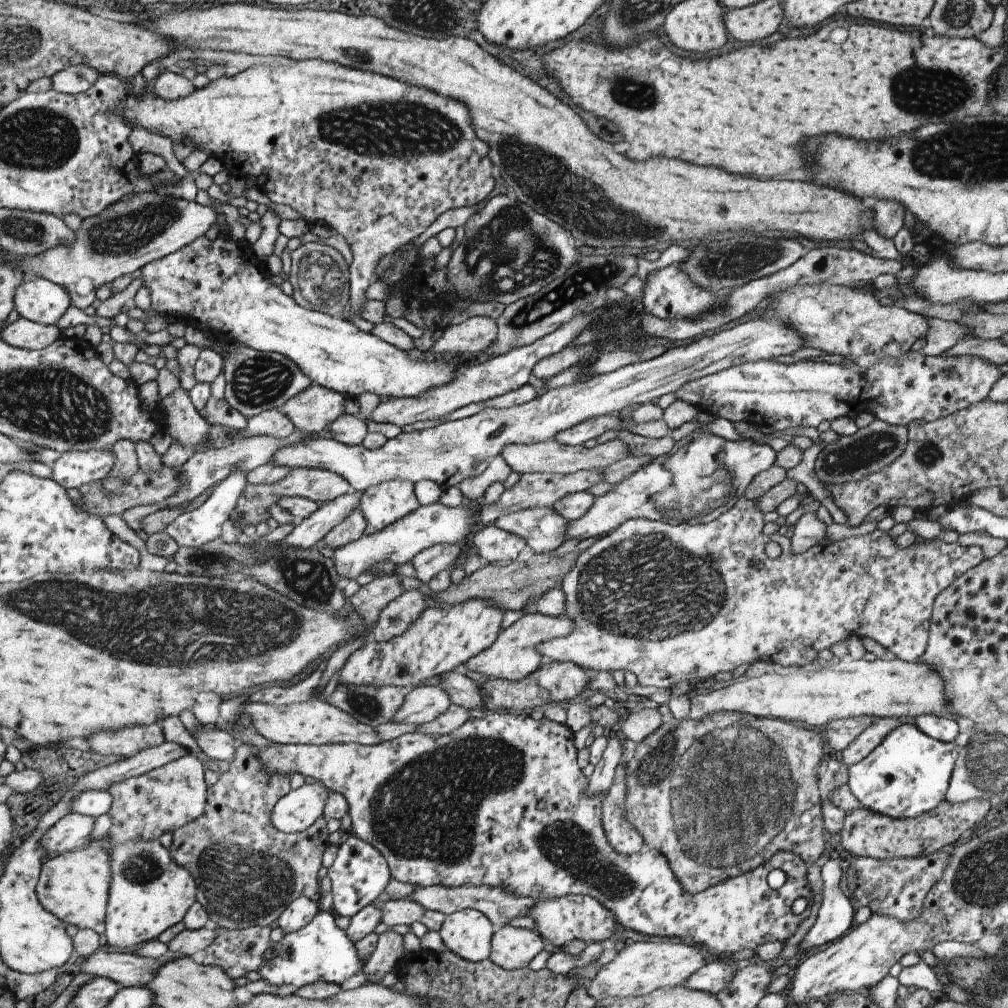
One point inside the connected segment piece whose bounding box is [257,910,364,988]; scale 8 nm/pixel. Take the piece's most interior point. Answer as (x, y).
(320, 951)

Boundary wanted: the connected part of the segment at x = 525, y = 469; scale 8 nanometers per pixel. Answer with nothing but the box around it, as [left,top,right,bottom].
[500,439,628,475]

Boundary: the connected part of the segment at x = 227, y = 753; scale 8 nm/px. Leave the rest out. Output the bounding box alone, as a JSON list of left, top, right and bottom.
[194,725,238,760]

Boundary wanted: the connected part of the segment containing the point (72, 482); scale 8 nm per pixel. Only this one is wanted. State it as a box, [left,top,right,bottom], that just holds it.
[53,450,117,489]

